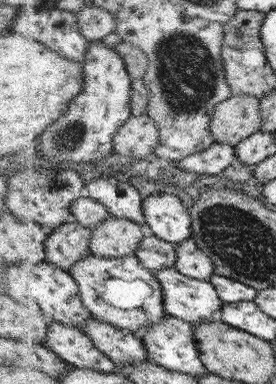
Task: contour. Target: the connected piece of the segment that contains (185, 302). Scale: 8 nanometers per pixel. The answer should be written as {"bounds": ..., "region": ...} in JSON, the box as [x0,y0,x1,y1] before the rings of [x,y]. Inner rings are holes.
{"bounds":[155,266,225,325],"region":[[[176,266],[156,270],[155,274],[165,291],[169,315],[193,325],[221,319],[225,301],[211,281],[188,277]]]}

